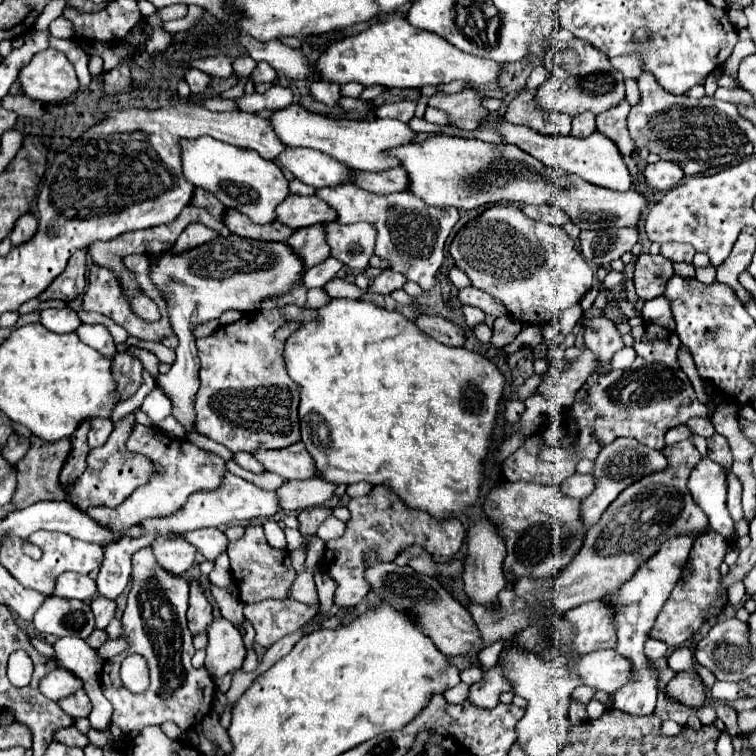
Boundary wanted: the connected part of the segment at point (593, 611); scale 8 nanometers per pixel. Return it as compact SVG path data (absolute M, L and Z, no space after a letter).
M592 600L566 612L566 620L576 628L574 648L582 654L614 648L614 606L606 600Z

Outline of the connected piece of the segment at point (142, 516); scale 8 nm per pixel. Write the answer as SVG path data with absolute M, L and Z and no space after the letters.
M136 424L132 436L126 442L126 448L130 452L138 452L138 454L150 458L156 464L156 472L154 472L154 476L150 476L148 484L138 486L134 490L134 494L130 494L120 506L114 506L114 508L94 506L94 508L86 510L96 522L100 522L102 526L108 526L110 530L114 528L114 532L120 532L122 528L130 528L134 524L140 524L148 518L172 516L174 512L178 512L186 504L190 494L194 494L198 490L218 488L218 484L222 482L222 476L228 472L226 462L218 454L200 450L198 446L194 446L188 440L170 438L154 426L148 428L142 424Z

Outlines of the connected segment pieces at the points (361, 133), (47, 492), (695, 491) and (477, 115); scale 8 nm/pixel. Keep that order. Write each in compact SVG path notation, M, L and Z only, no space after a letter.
M290 104L288 108L274 112L270 118L278 138L286 146L302 146L312 148L324 154L334 156L340 162L346 162L354 170L366 170L366 172L384 172L386 168L396 168L398 158L390 156L388 152L392 148L404 146L414 142L416 132L398 120L390 118L374 118L374 120L346 120L346 118L330 118L316 112L308 112L300 104Z
M30 436L30 450L26 452L26 456L16 464L18 468L18 488L16 488L16 494L12 498L12 504L16 508L26 508L34 502L40 502L40 500L64 500L66 494L58 482L58 476L60 476L60 470L68 458L72 450L72 444L70 440L58 440L54 444L48 444L36 436Z
M702 458L700 464L692 470L688 488L694 502L706 512L710 528L736 544L738 534L734 530L734 520L726 510L726 470L720 468L710 458Z
M462 90L460 94L438 92L428 100L428 106L444 110L448 114L450 126L456 126L460 130L476 130L484 112L488 112L482 108L480 100L480 94L472 90Z

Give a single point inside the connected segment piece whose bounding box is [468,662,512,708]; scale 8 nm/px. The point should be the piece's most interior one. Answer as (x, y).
(485, 693)

